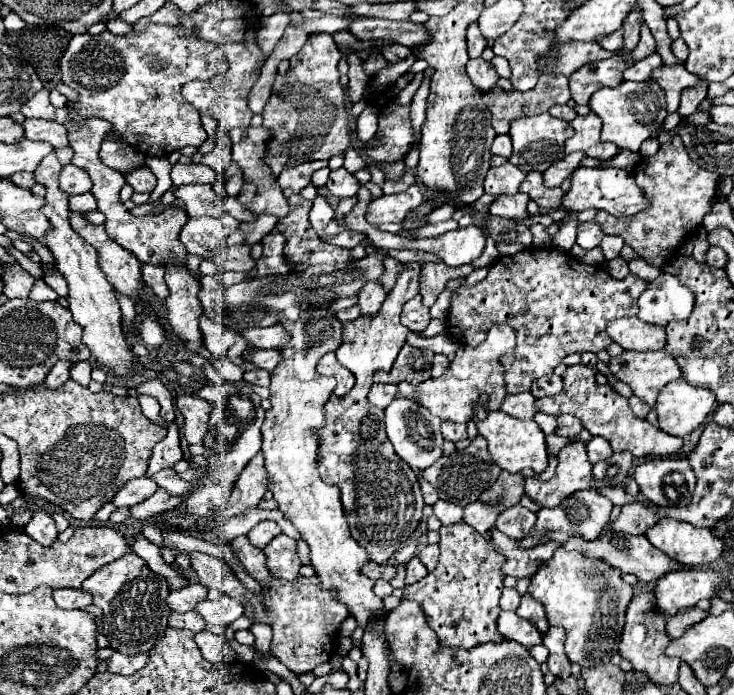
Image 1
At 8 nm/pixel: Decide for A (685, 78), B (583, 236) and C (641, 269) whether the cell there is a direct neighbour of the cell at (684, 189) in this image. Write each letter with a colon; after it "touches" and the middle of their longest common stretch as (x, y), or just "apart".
A: apart
B: touches (600, 226)
C: touches (650, 263)

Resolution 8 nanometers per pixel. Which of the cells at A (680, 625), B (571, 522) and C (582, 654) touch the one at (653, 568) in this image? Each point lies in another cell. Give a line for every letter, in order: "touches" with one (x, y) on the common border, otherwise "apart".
A: apart
B: touches (591, 540)
C: touches (601, 560)

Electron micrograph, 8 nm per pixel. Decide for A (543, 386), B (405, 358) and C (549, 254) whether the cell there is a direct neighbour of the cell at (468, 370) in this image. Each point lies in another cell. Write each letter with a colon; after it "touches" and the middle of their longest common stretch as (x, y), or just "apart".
A: apart
B: touches (412, 383)
C: touches (502, 355)

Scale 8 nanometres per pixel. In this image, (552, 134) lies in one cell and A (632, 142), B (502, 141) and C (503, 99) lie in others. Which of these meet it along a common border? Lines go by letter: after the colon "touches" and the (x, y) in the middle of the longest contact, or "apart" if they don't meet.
A: apart
B: touches (511, 144)
C: touches (524, 116)

